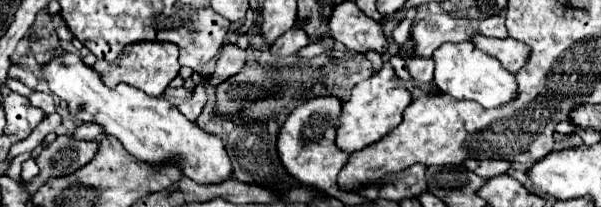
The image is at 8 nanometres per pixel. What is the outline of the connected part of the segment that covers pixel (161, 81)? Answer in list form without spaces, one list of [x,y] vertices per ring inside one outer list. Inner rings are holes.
[[[143,41],[143,43],[131,43],[123,49],[123,55],[119,55],[119,59],[115,59],[115,63],[107,63],[103,59],[99,59],[93,69],[97,73],[103,75],[105,85],[115,87],[119,81],[133,85],[141,91],[145,91],[147,95],[161,95],[169,81],[179,73],[181,65],[177,63],[179,57],[179,47],[175,47],[175,43],[151,43],[151,41]]]

